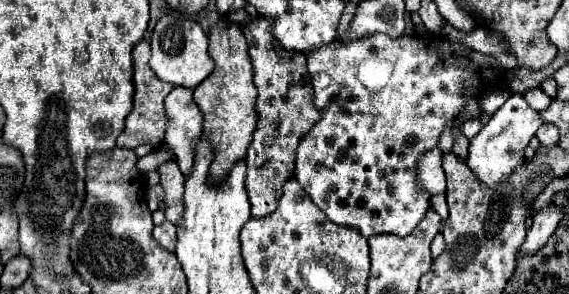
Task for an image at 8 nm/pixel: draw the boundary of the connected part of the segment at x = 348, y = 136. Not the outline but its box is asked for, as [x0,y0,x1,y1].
[294,36,506,238]

